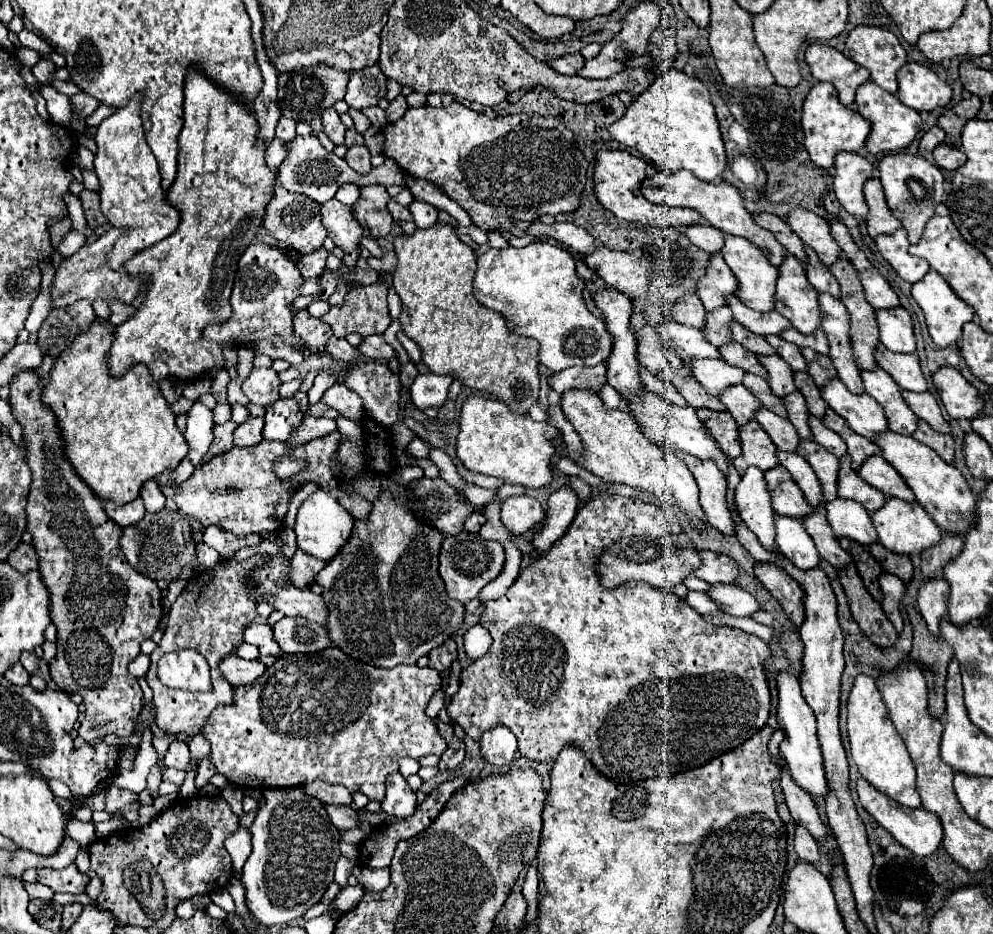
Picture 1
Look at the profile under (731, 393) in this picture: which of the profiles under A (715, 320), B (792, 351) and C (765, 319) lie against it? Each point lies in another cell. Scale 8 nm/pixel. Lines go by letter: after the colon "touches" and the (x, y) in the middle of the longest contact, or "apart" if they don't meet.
A: apart
B: apart
C: apart

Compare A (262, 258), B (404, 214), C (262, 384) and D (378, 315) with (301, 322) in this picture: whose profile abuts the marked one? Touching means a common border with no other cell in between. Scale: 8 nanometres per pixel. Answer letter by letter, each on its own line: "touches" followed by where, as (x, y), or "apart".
A: touches (296, 335)
B: apart
C: apart
D: touches (328, 324)

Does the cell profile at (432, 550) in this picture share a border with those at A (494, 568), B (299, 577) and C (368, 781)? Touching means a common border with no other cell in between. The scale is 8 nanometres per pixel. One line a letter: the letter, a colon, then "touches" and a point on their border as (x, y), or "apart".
A: touches (442, 578)
B: touches (319, 572)
C: touches (368, 663)

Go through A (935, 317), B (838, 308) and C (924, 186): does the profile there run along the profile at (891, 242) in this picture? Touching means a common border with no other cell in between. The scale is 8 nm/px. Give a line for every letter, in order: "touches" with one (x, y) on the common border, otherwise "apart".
A: touches (921, 277)
B: apart
C: touches (906, 235)

